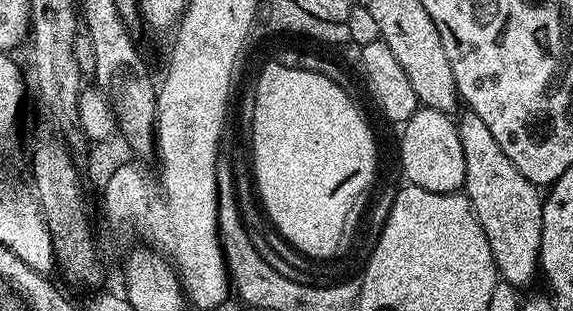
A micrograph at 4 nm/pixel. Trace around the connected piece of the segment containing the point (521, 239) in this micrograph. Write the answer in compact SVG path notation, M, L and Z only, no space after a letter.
M465 109L456 122L458 140L462 140L462 156L466 160L463 193L468 195L472 211L490 240L490 252L496 261L499 277L514 287L525 288L538 278L540 245L542 244L542 212L544 198L541 191L498 148L498 140L482 124L482 116Z

